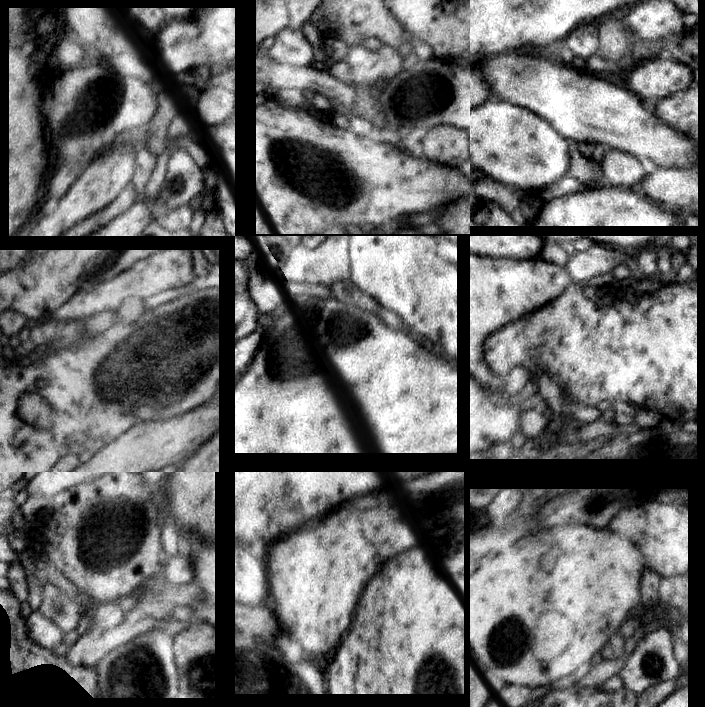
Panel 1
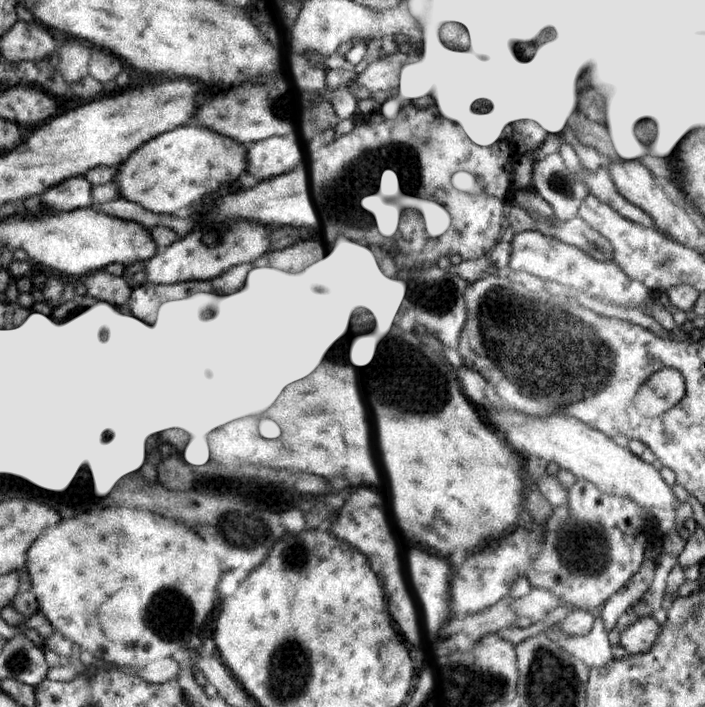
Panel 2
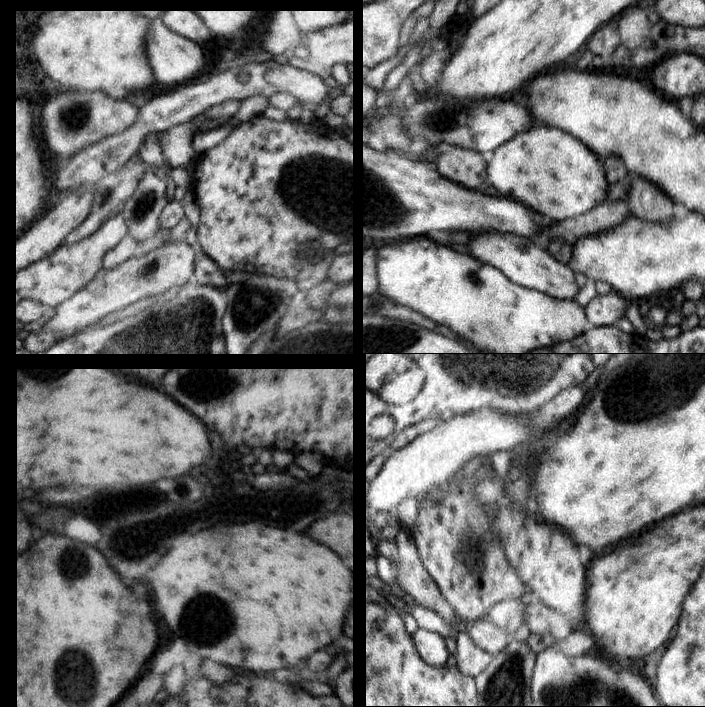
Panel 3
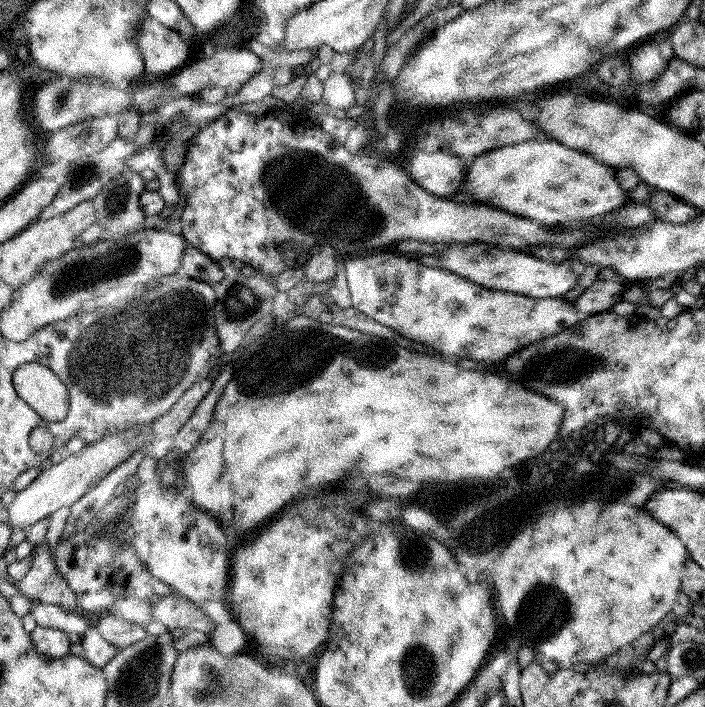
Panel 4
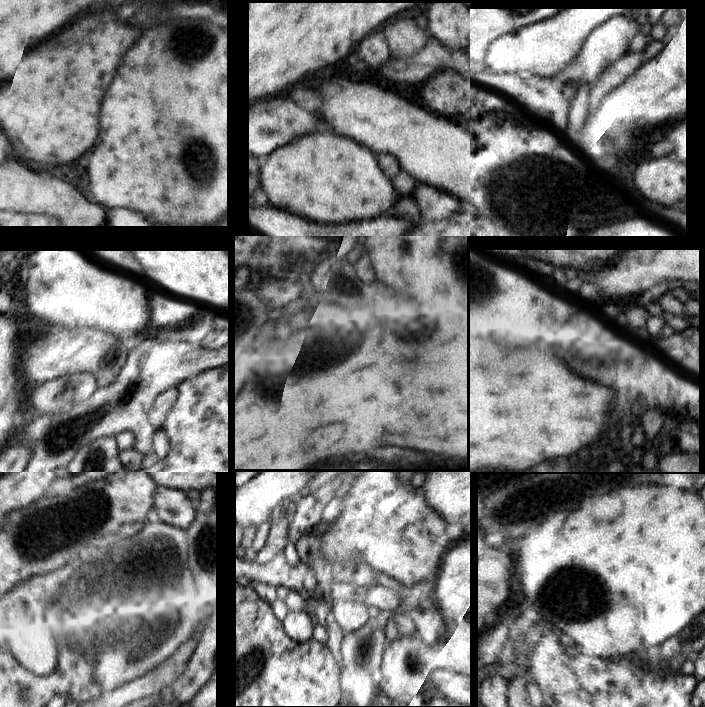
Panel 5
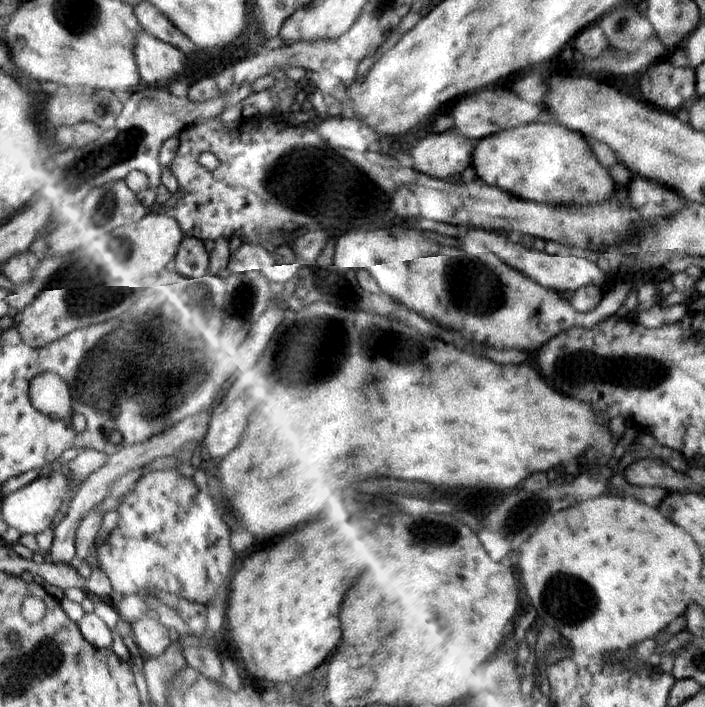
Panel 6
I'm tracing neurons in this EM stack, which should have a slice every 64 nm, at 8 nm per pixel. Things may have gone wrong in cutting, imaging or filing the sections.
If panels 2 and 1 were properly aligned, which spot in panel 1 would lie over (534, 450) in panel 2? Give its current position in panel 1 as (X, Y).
(171, 458)

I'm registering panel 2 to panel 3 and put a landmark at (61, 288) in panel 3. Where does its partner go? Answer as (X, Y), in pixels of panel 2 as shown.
(653, 271)

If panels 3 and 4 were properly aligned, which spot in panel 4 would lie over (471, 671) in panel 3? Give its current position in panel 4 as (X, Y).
(95, 665)

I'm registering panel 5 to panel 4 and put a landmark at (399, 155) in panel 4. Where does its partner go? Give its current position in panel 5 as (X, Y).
(621, 164)

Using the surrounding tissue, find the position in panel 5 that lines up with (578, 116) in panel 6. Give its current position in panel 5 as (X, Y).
(364, 123)

